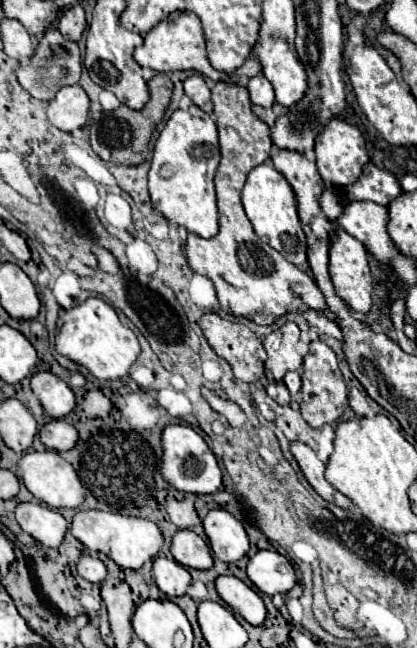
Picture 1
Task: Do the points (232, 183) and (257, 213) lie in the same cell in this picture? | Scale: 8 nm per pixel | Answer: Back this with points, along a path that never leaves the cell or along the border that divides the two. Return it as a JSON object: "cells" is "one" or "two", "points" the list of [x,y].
{"cells":"two","points":[[270,160],[252,168],[248,172],[248,177],[240,196],[242,206],[258,238],[274,248],[276,252],[280,252],[288,262],[299,267]]}

